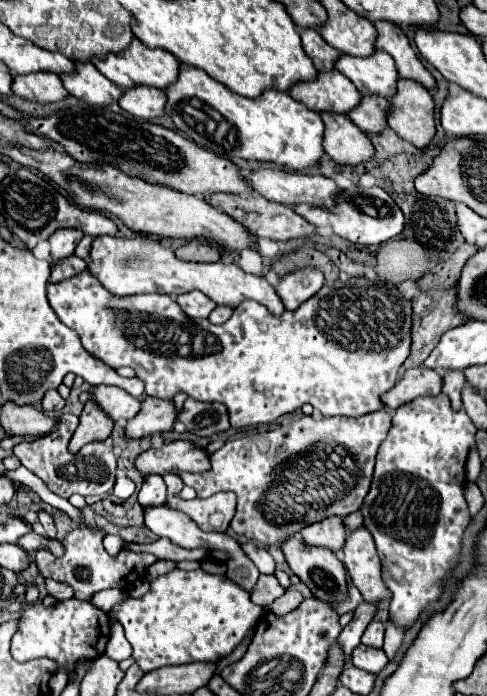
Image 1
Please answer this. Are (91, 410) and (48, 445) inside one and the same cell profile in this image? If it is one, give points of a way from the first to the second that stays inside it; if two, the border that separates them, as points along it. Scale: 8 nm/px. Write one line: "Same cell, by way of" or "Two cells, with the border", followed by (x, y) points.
Two cells, with the border (78, 417), (77, 429), (68, 445), (68, 451), (71, 454), (80, 453), (87, 444), (109, 442)

